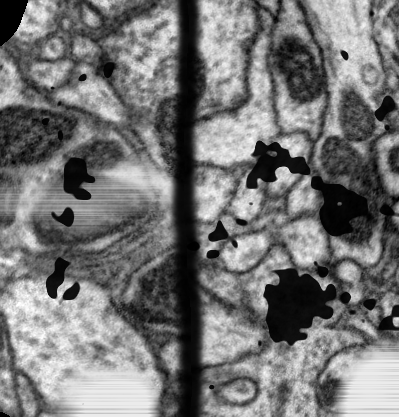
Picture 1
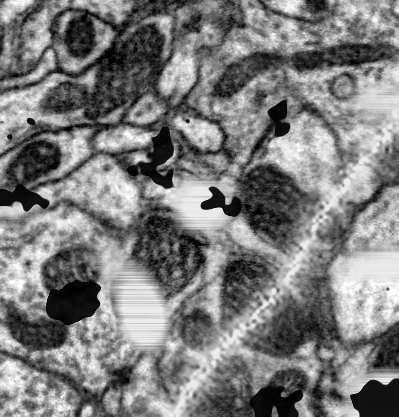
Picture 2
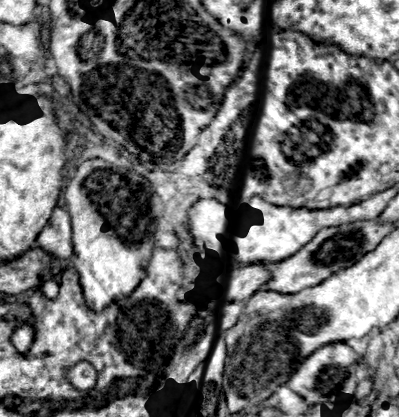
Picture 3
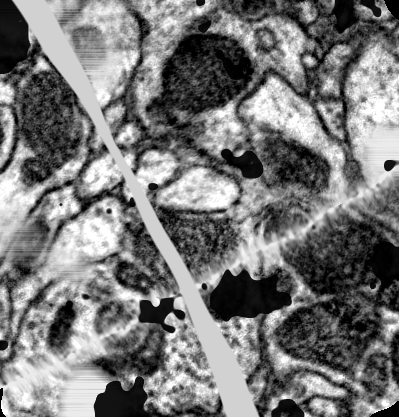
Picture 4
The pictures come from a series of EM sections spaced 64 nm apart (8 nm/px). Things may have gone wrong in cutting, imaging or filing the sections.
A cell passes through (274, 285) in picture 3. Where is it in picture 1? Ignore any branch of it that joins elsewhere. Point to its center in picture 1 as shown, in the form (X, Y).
(296, 60)

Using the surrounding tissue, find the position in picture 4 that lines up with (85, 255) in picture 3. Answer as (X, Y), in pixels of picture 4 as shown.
(296, 104)

